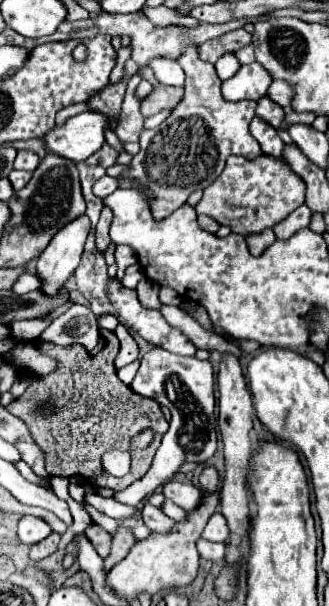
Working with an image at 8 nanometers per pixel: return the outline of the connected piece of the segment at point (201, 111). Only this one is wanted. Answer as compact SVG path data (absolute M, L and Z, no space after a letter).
M185 45L177 63L183 67L187 79L185 79L185 95L181 99L181 103L171 111L171 115L155 129L143 129L141 133L141 151L133 157L131 161L131 171L123 173L125 179L121 187L133 187L133 179L137 179L139 183L147 185L153 201L151 201L151 211L155 219L165 219L169 213L173 213L177 207L181 207L187 197L195 191L195 189L205 189L209 187L223 171L225 167L225 159L229 155L241 155L247 159L255 159L261 151L259 151L259 143L257 139L249 133L249 123L255 115L257 103L255 101L225 101L221 95L221 79L215 73L213 63L203 61L199 57L199 49L197 45Z

